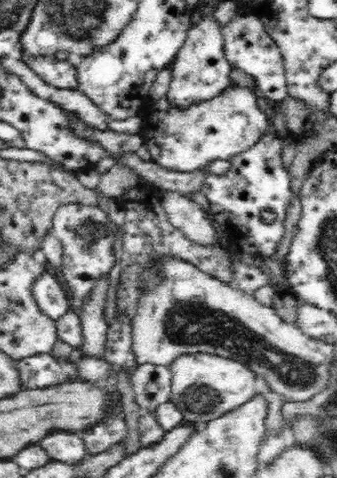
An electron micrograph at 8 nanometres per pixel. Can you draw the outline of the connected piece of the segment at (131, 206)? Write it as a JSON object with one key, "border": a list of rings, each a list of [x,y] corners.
{"border":[[[141,188],[129,191],[129,193],[117,197],[115,200],[123,207],[126,217],[124,219],[124,234],[122,239],[122,255],[120,257],[120,281],[122,286],[117,292],[117,307],[123,310],[127,316],[134,315],[136,308],[136,297],[139,295],[138,289],[141,283],[140,275],[147,271],[150,259],[153,255],[165,254],[187,260],[197,266],[201,271],[215,276],[220,280],[230,283],[232,275],[229,271],[228,250],[222,248],[219,242],[212,247],[203,247],[191,241],[185,234],[176,227],[173,227],[167,217],[159,199],[149,197],[148,188]]]}

